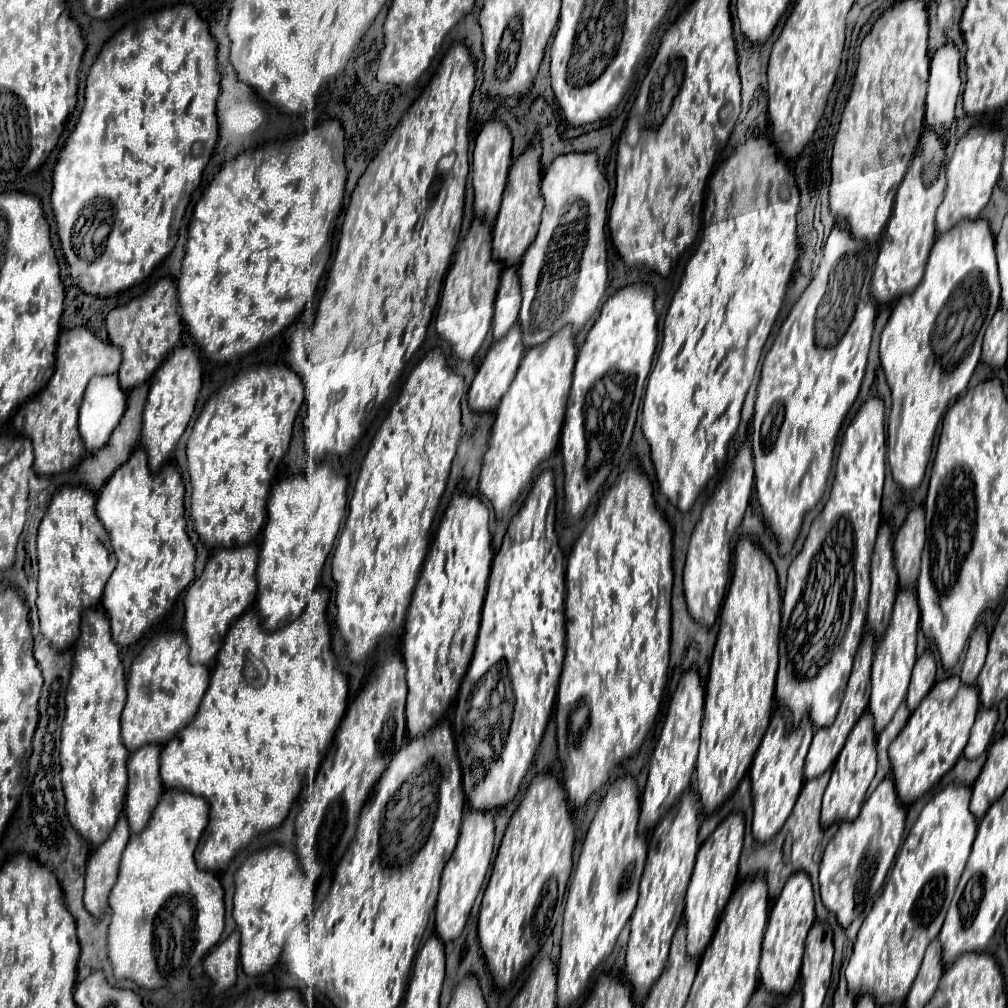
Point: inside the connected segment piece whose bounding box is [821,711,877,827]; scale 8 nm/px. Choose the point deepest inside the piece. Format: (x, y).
(855, 767)

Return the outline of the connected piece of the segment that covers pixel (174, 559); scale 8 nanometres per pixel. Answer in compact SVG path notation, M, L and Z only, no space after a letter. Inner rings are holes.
M139 447L131 453L131 459L107 479L99 497L97 497L97 517L105 525L111 535L111 547L117 557L117 567L111 573L105 591L103 591L103 607L111 619L111 635L117 645L131 645L165 613L169 613L179 599L179 595L189 587L195 579L193 563L195 563L195 547L187 535L185 523L185 507L183 507L183 481L179 469L175 465L163 465L159 471L151 471L147 465L147 453Z

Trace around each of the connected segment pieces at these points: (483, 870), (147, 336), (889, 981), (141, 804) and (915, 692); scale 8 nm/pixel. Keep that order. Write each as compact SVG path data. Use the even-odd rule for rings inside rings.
M467 809L463 813L463 823L461 823L461 833L457 847L451 855L451 859L445 863L443 875L441 875L441 887L439 887L439 897L437 897L437 907L435 907L435 931L437 935L447 943L453 941L461 935L465 921L469 917L469 911L473 907L473 901L485 881L489 863L491 863L491 851L493 851L493 813L491 811L471 811Z
M163 277L151 287L145 295L129 301L123 307L115 307L105 317L109 341L123 351L123 361L119 367L119 385L125 391L131 391L137 385L143 385L153 371L163 363L163 359L175 349L181 337L181 315L177 311L177 289L171 277Z
M949 783L921 811L897 855L887 883L865 917L845 977L849 991L871 993L877 1005L903 1003L927 945L939 935L953 891L965 869L977 821L969 811L971 787Z
M149 743L147 747L139 747L139 751L135 751L135 755L127 761L129 787L125 811L131 833L143 831L163 793L163 783L159 777L159 751L159 743Z
M927 649L915 663L913 675L911 675L911 687L907 691L907 707L917 709L921 699L929 693L929 689L935 683L935 659L933 653Z

